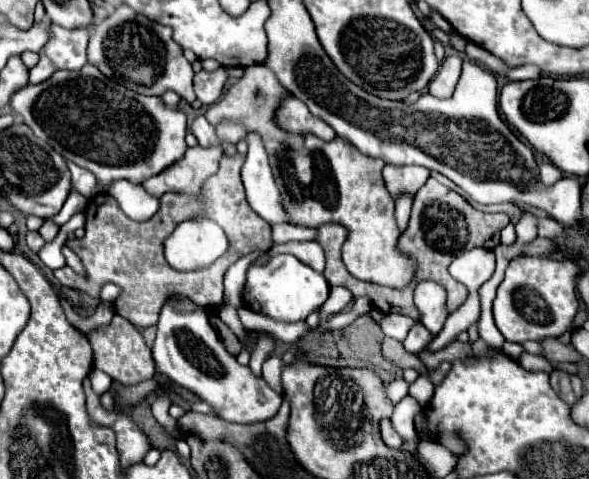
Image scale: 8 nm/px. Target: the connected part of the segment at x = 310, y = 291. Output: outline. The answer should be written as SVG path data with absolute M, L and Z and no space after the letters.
M280 254L264 266L250 266L244 288L244 306L254 312L268 314L276 320L298 322L306 320L310 312L320 308L326 302L328 292L330 284L322 272L316 272L312 266L300 262L292 254Z

